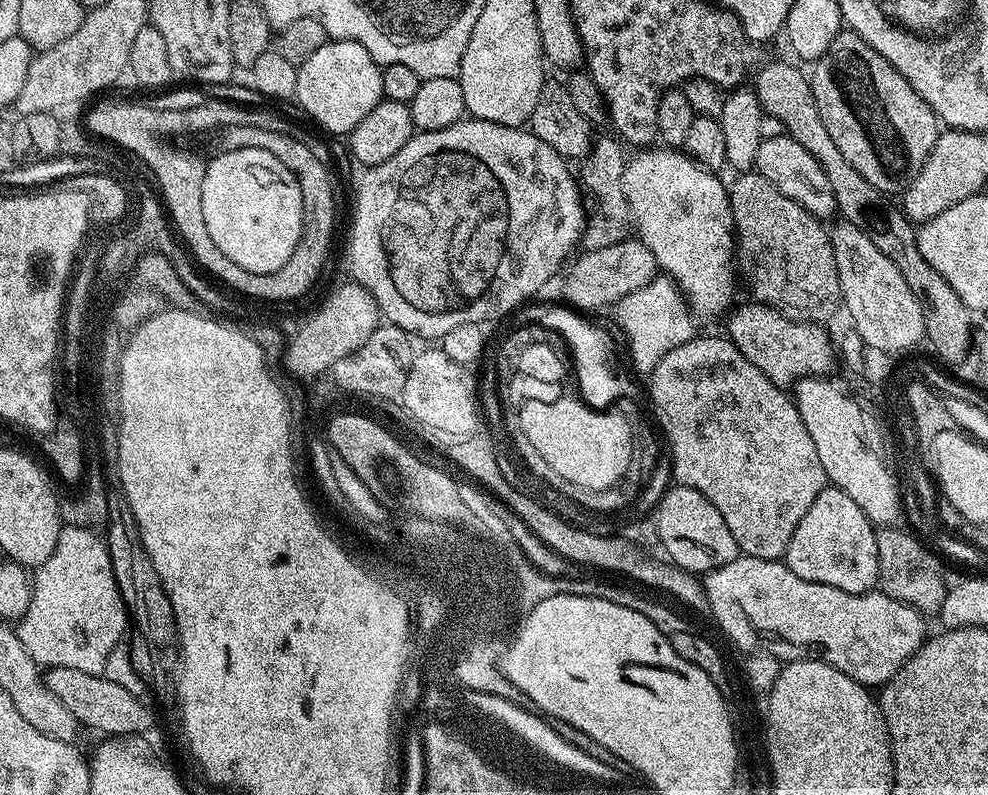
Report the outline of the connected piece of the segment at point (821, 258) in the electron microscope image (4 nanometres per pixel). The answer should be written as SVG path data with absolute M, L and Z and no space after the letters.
M753 170L735 177L737 180L730 184L730 199L732 202L732 227L734 229L734 264L738 269L738 276L748 283L748 288L752 291L751 299L757 304L768 304L772 308L783 312L785 316L789 316L791 320L806 320L809 322L827 321L827 316L842 304L840 295L840 283L838 282L838 266L834 262L834 250L831 249L831 238L829 229L823 228L821 221L815 216L811 216L802 206L798 206L798 202L794 202L790 198L786 198L786 194L782 194L782 190L778 190L778 186L774 186L774 182L766 182L766 178L762 178L760 173Z

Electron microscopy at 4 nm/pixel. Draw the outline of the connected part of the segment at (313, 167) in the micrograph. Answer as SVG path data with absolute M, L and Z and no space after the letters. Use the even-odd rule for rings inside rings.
M188 88L167 92L162 94L165 95L160 100L160 104L164 108L158 108L154 104L123 104L120 100L112 100L109 104L96 104L89 110L88 116L86 112L87 131L103 141L111 142L117 149L123 150L125 153L134 152L139 157L137 159L149 170L149 173L154 174L160 186L158 190L163 205L175 233L185 247L200 256L207 275L216 276L221 281L218 281L221 285L227 289L236 290L234 292L241 297L248 296L268 302L290 302L308 293L324 268L328 251L332 248L332 235L336 232L336 192L332 189L332 176L328 173L323 158L310 145L303 144L298 137L292 136L296 132L295 126L290 121L283 120L276 112L267 112L264 108L236 108L224 100L218 100ZM215 128L228 128L220 136L221 145L219 147L223 151L266 150L270 154L274 154L274 158L278 158L278 162L282 162L282 166L286 166L286 170L290 170L290 174L294 174L294 178L298 182L298 190L302 190L304 229L298 238L298 246L294 246L294 252L290 254L289 261L281 269L274 270L270 274L254 274L253 271L244 270L242 266L238 266L236 262L227 258L226 254L223 254L222 250L215 245L214 238L211 237L206 227L205 214L202 211L202 182L207 168L205 161L200 160L194 154L188 154L164 142L158 142L152 136L152 132L169 132L172 136L184 136L187 132L212 132ZM248 128L257 128L260 131L260 137L257 140L247 140L244 135L247 134Z

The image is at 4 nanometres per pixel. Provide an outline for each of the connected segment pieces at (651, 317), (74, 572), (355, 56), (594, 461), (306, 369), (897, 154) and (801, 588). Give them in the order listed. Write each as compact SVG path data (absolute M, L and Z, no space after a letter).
M667 278L651 280L642 290L634 290L634 294L626 294L614 306L616 324L624 331L628 339L628 356L632 364L643 374L651 374L654 366L674 350L674 346L682 346L682 342L690 342L697 335L697 321L688 306L680 287Z
M73 524L61 527L54 554L50 554L50 558L46 558L46 562L35 569L31 582L30 606L26 606L26 614L15 625L22 646L26 646L26 654L34 658L37 666L45 669L69 668L95 676L101 675L106 666L106 654L110 654L110 650L121 643L123 636L120 635L123 634L124 627L126 632L130 624L129 611L119 592L118 582L115 581L111 556L105 541L90 528L79 528Z
M329 39L322 50L310 54L306 62L298 65L298 86L294 97L295 103L304 107L304 112L316 124L321 124L328 132L343 137L354 130L374 106L384 99L382 90L382 68L376 59L353 40Z
M564 394L556 402L525 400L518 408L518 431L530 438L534 450L566 482L590 491L614 487L624 479L630 466L631 427L619 411L589 408L583 400L572 396Z
M355 282L340 284L320 304L320 309L309 318L287 341L282 364L293 377L320 376L327 373L346 354L358 350L370 334L380 327L382 317L378 302L370 294L368 288Z
M841 30L834 42L830 42L830 50L815 61L813 68L816 69L810 72L810 79L814 102L818 106L818 114L822 114L822 122L826 122L826 130L830 130L830 138L834 138L834 146L842 150L846 162L850 162L850 166L854 166L854 170L858 170L858 174L870 182L870 186L885 194L903 193L910 182L918 178L918 170L922 170L942 131L934 110L930 110L914 86L910 86L910 82L906 82L906 78L902 78L902 74L898 74L898 70L894 70L894 66L890 66L882 54L878 54L878 50L862 42L857 32Z
M741 554L734 562L726 562L726 566L707 573L702 580L702 592L706 600L708 596L712 616L720 623L721 630L744 654L756 649L774 654L781 662L825 660L865 686L882 686L887 682L923 646L930 632L924 625L925 613L911 608L906 602L898 602L898 598L890 598L879 590L850 594L834 586L806 582L780 560L763 560Z

